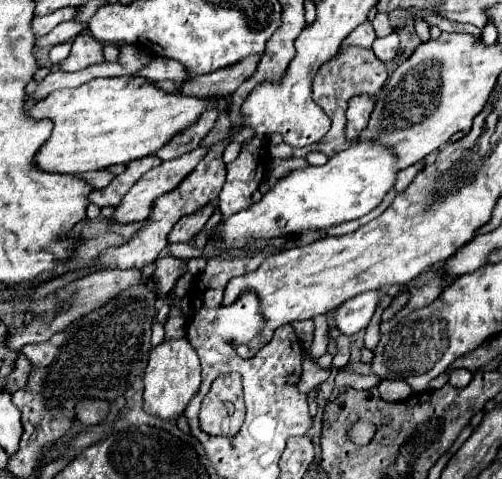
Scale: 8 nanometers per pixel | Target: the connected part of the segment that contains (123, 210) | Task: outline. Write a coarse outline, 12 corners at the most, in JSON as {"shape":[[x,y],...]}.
{"shape":[[207,147],[163,161],[131,187],[113,223],[145,221],[151,203],[205,157]]}

